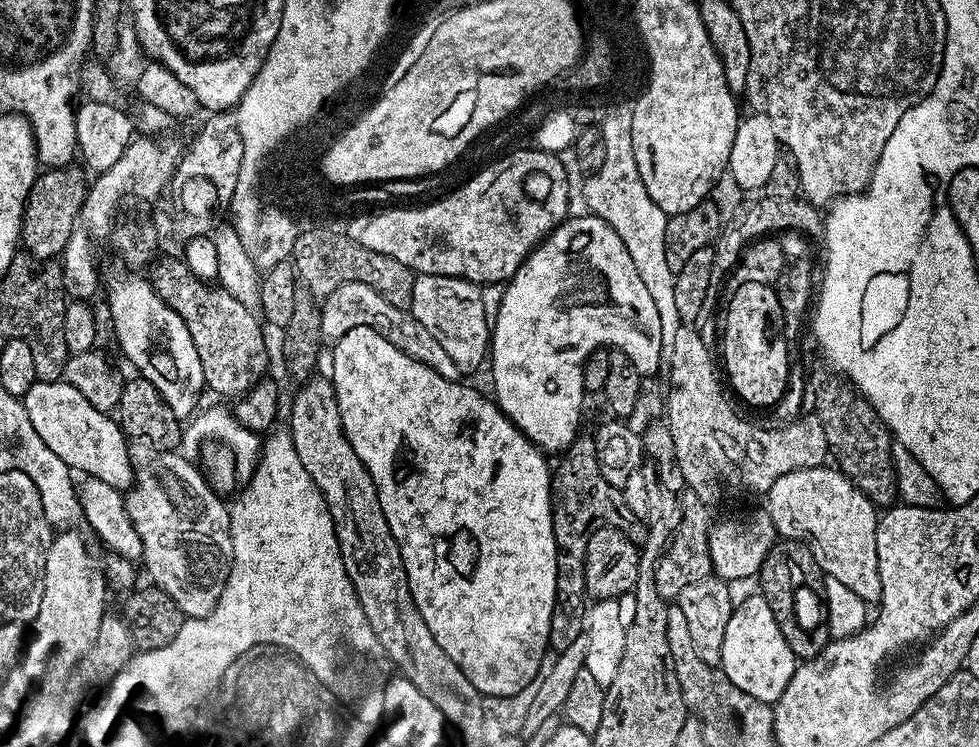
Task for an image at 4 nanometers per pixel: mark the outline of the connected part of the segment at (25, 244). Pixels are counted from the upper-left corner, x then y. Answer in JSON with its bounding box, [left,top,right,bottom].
[20,167,90,261]

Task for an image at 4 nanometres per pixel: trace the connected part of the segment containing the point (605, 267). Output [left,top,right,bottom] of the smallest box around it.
[490,214,665,454]

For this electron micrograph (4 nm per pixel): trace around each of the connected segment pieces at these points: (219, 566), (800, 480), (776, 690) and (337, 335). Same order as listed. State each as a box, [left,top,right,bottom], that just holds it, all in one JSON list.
[[124,442,232,617],[766,466,886,602],[720,594,797,705],[320,282,452,372]]

